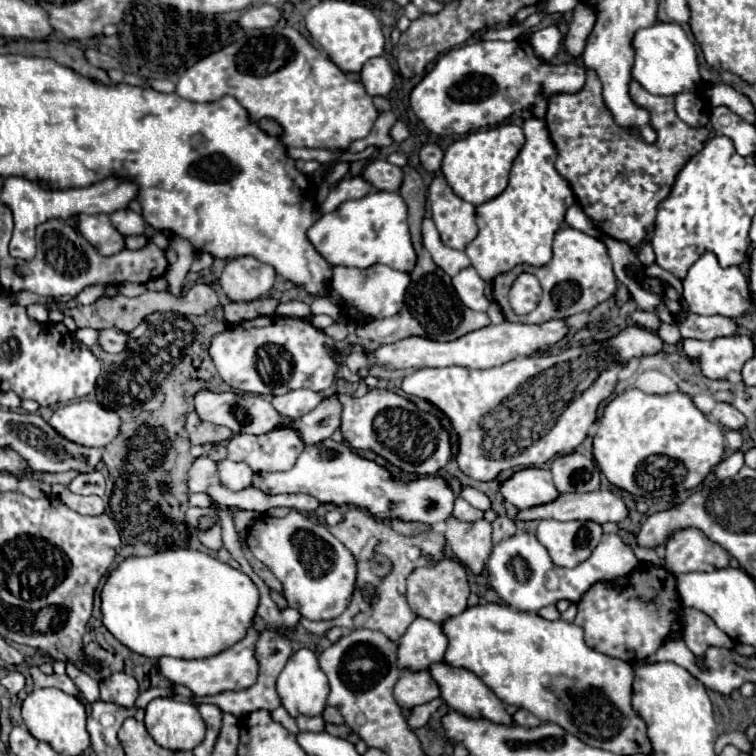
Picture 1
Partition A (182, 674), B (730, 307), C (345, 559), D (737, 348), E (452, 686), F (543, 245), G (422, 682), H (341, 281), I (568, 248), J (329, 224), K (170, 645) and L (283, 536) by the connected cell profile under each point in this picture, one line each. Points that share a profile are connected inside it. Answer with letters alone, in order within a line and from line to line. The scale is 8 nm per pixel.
A
B
C L
D
E
F
G
H
I
J
K

